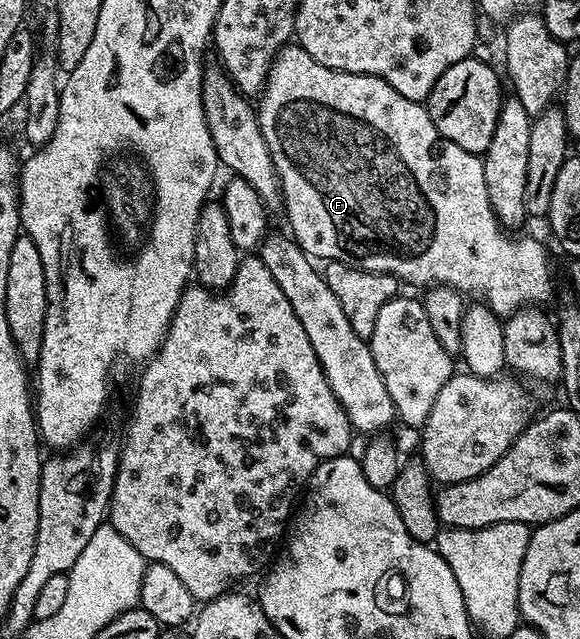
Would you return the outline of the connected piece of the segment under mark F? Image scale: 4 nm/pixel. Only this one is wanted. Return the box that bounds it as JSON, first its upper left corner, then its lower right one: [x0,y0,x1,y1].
[256,42,554,318]

